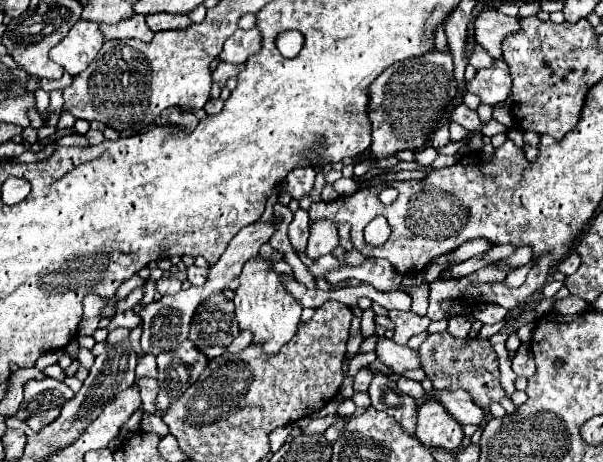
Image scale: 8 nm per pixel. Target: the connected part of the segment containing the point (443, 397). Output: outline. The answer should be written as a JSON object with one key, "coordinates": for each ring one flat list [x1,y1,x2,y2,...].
{"coordinates":[[431,389,415,403,421,407,427,401,439,401,445,407,445,411,451,417,455,417,455,421,459,421,461,425,481,425,485,421,485,411,481,407,475,407,475,403,471,403,471,395,467,395,465,391]]}

